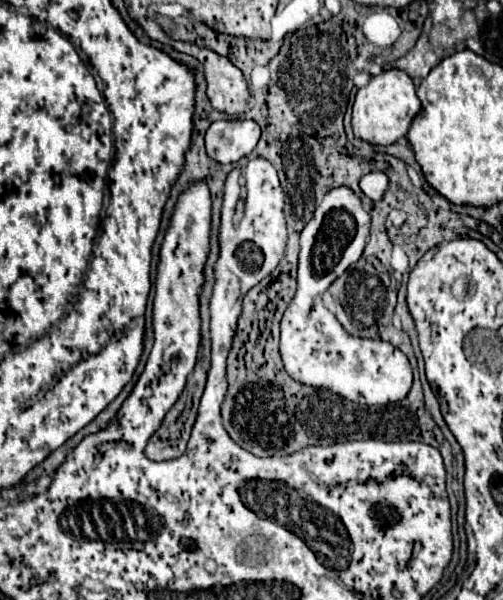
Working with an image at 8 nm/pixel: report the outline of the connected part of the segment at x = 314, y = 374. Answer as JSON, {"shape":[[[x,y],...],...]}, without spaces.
{"shape":[[[346,186],[330,190],[300,234],[298,288],[280,322],[280,354],[286,372],[300,384],[328,388],[356,404],[392,404],[406,398],[412,386],[408,358],[390,342],[350,336],[324,308],[322,294],[354,264],[366,246],[370,214]]]}

